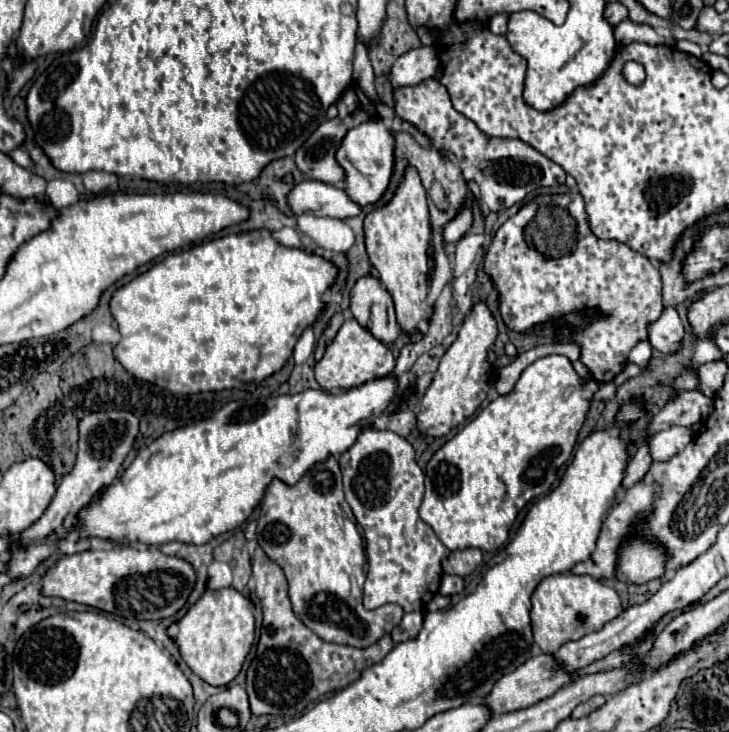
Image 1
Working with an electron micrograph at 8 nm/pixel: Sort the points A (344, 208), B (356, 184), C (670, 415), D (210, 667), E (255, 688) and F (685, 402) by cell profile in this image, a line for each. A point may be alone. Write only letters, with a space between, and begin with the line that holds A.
A
B
C F
D
E

